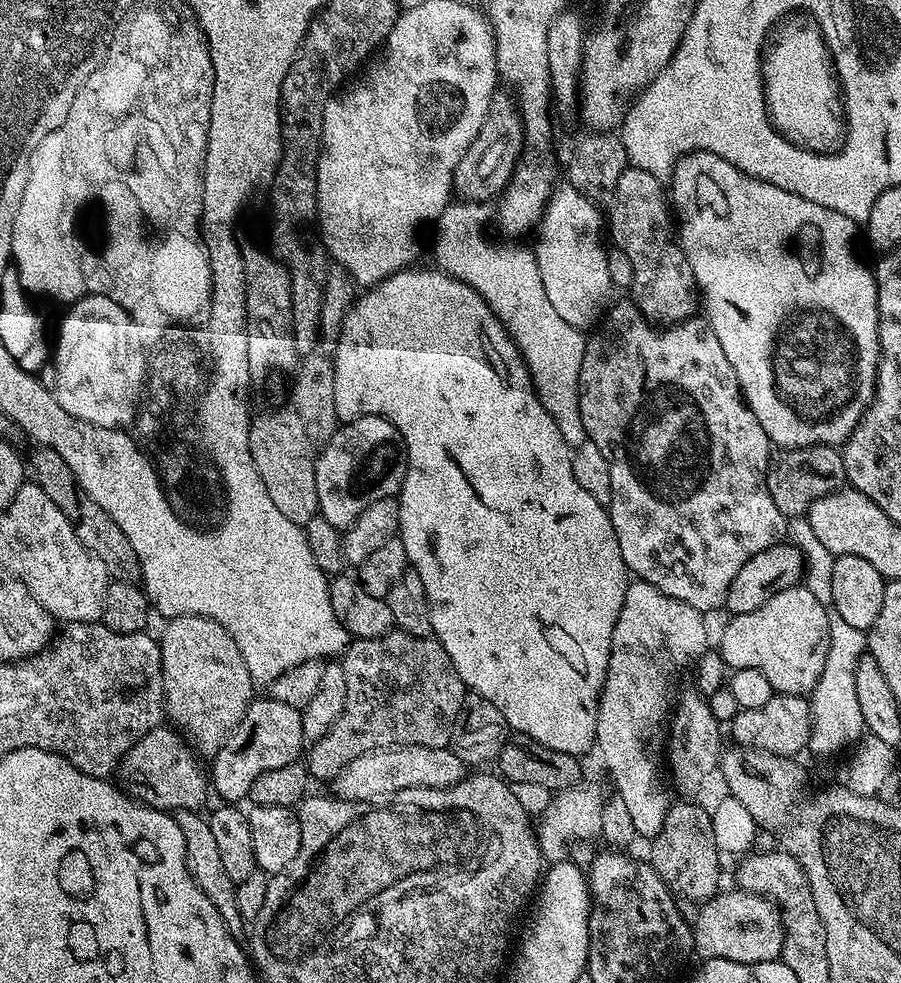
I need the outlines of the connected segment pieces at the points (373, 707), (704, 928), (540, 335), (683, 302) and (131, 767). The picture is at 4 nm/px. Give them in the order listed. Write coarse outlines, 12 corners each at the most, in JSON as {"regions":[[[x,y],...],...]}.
{"regions":[[[439,640],[344,649],[346,706],[313,781],[402,744],[447,748],[466,689]],[[721,890],[697,914],[695,955],[781,959],[784,917],[753,892]],[[450,202],[435,267],[471,286],[524,355],[572,449],[585,440],[586,336],[546,298],[536,253],[484,237],[490,208]],[[627,167],[611,243],[631,299],[656,326],[693,319],[694,270],[661,177]],[[151,728],[118,784],[169,814],[200,812],[210,784],[177,729]]]}

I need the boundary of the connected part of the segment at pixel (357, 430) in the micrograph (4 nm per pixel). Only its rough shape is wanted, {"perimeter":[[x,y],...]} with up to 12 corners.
{"perimeter":[[381,416],[316,457],[319,515],[343,530],[400,491],[404,439]]}

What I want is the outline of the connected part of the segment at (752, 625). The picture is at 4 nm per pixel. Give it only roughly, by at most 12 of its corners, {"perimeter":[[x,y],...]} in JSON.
{"perimeter":[[805,586],[732,616],[718,651],[773,693],[815,688],[828,608]]}

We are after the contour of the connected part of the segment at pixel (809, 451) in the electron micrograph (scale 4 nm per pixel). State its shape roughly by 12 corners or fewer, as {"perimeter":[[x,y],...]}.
{"perimeter":[[830,444],[768,457],[766,486],[786,518],[839,492],[843,455]]}

